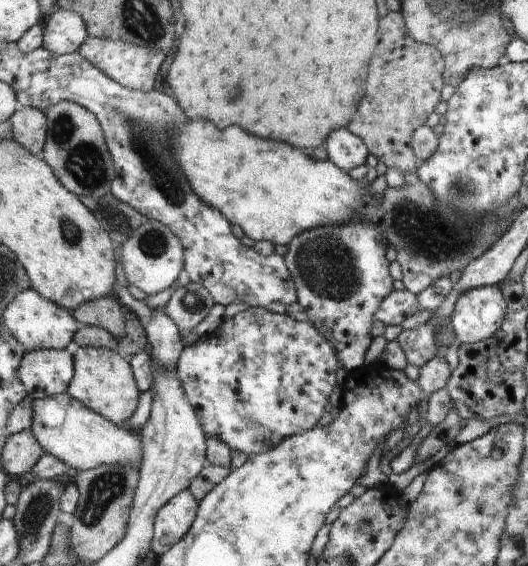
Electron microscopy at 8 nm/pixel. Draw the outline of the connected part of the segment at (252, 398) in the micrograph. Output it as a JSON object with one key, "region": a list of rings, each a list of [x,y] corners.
{"region":[[[250,306],[246,311],[225,317],[222,324],[214,332],[211,337],[201,337],[197,343],[185,346],[176,365],[176,372],[183,382],[184,392],[196,409],[197,417],[204,428],[205,435],[220,437],[231,450],[243,451],[249,457],[268,452],[269,449],[276,448],[288,437],[315,428],[317,421],[325,413],[325,405],[327,405],[327,399],[329,399],[331,391],[335,389],[335,373],[339,369],[339,361],[337,361],[333,349],[329,347],[325,335],[312,322],[298,322],[296,318],[289,317],[286,313],[276,314],[265,308]]]}

